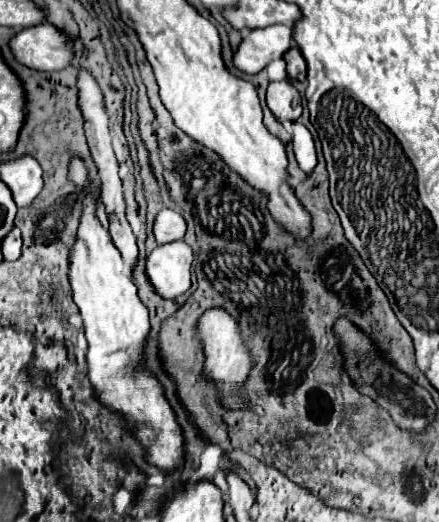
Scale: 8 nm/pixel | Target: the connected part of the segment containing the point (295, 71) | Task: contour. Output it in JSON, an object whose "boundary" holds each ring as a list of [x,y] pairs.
{"boundary":[[[291,48],[291,52],[287,52],[287,56],[285,56],[285,62],[287,62],[289,78],[303,82],[305,74],[307,74],[307,64],[305,64],[305,58],[301,56],[299,48]]]}

